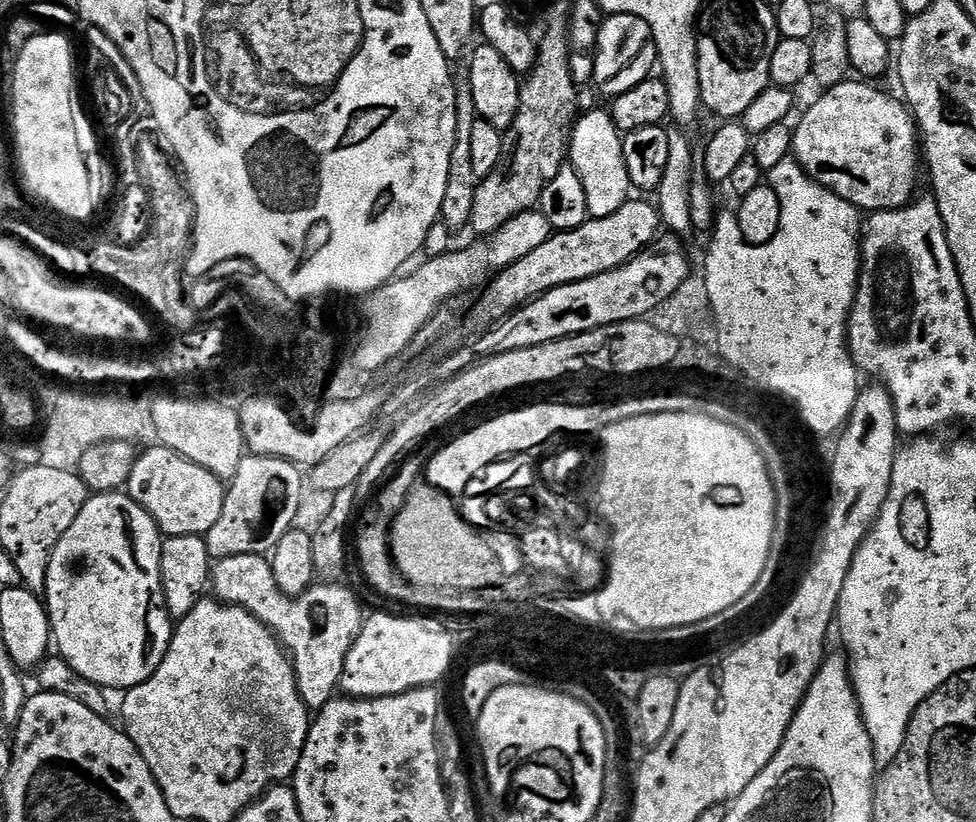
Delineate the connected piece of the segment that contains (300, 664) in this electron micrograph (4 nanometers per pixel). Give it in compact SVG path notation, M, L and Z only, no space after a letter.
M234 554L230 558L215 561L210 568L210 588L216 591L213 593L220 603L244 608L280 641L296 672L298 694L308 709L324 708L337 695L342 670L346 666L346 654L350 654L350 646L354 646L366 619L365 613L360 613L360 604L350 589L343 588L340 582L316 582L301 596L286 596L282 590L278 590L278 582L274 582L271 563L263 555L254 554Z

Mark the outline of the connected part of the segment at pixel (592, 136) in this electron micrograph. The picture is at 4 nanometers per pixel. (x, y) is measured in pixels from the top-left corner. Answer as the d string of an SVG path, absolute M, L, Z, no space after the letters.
M608 110L588 113L585 111L572 128L567 159L570 161L570 167L578 174L578 178L582 178L582 186L586 190L586 206L591 219L611 216L630 200L628 192L633 191L633 186L627 174L623 142L624 136L616 129L611 111Z

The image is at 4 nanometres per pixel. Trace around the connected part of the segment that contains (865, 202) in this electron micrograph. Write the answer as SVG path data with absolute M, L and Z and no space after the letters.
M847 78L821 91L792 133L792 156L810 179L868 214L911 204L917 195L916 171L922 168L922 148L911 111L876 87L880 86Z

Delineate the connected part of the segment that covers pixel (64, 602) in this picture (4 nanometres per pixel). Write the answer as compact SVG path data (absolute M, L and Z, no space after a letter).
M123 491L89 495L78 518L54 546L42 593L55 651L84 680L103 690L127 690L146 682L158 670L172 641L173 617L164 607L160 581L162 533L150 514Z

